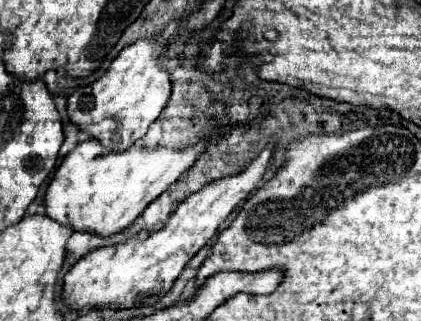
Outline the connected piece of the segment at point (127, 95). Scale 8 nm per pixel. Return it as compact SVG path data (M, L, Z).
M140 38L120 52L110 64L106 74L92 86L80 86L68 96L68 118L80 130L86 130L90 138L96 138L102 146L112 152L126 150L140 140L150 124L162 114L170 98L170 76L158 66L162 52L168 48L168 40Z

